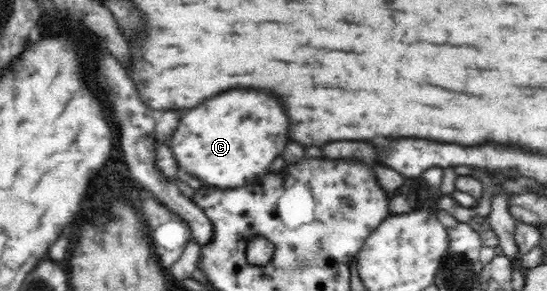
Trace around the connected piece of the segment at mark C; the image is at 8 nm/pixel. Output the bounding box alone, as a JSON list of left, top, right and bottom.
[171,89,289,188]

